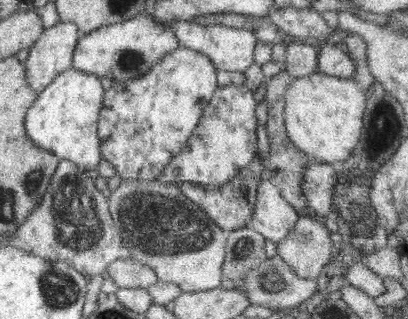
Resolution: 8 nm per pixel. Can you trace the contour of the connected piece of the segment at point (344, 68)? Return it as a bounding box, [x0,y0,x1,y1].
[318,44,357,79]

